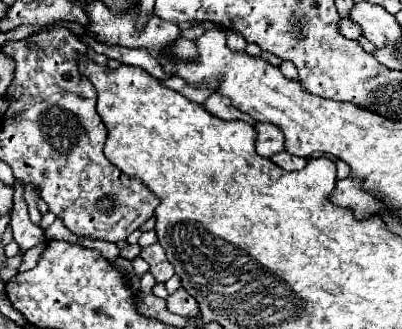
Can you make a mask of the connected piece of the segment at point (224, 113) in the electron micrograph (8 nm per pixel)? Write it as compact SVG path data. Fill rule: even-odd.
M209 95L209 99L205 99L203 101L203 107L211 113L211 115L215 115L215 117L219 117L219 119L243 119L243 121L247 121L247 123L255 123L247 113L241 113L239 109L235 109L227 99L223 99L223 97L219 97L219 95Z

